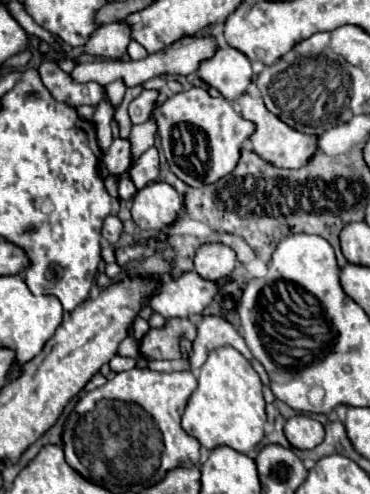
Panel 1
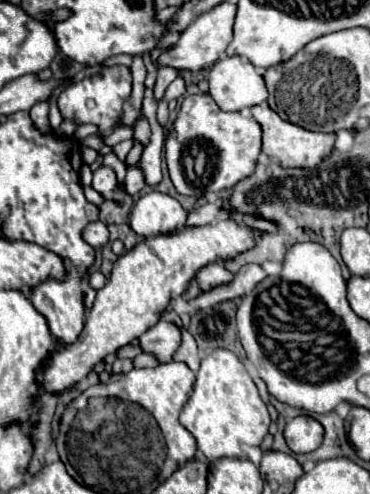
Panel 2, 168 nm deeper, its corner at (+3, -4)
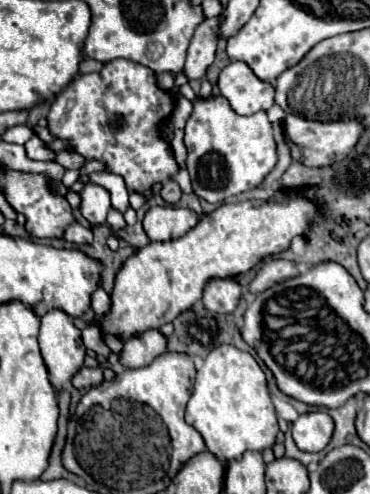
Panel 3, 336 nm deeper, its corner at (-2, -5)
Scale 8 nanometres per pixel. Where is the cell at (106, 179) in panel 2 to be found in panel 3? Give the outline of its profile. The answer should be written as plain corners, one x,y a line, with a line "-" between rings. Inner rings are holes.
86,183
82,193
82,215
90,223
106,223
106,215
110,211
110,193
102,185

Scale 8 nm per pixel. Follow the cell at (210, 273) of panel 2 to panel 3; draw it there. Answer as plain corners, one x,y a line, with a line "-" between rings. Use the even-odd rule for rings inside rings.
210,279
204,287
202,303
208,311
232,313
242,295
242,287
234,279

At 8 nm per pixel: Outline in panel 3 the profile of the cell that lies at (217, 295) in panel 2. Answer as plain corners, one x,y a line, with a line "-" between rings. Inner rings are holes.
272,259
268,263
264,263
260,267
260,271
256,273
256,277
252,279
250,283
250,293
260,293
276,283
282,283
290,277
296,275
296,267
294,263
290,261
284,261
284,259

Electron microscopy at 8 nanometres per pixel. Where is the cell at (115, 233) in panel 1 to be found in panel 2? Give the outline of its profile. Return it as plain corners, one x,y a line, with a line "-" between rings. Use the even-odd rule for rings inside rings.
89,222
85,228
83,228
83,240
93,246
93,248
101,248
107,240
109,240
109,232
107,232
107,226
103,222

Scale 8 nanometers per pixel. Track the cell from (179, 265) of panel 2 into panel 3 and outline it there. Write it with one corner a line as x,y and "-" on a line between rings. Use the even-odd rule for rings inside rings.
286,193
282,195
282,199
272,199
266,203
260,203
256,199
244,199
232,205
224,203
210,215
204,215
196,227
192,227
186,235
178,239
148,243
146,247
130,255
120,267
114,279
114,289
110,293
110,311
100,319
100,331
124,341
136,337
136,333
160,329
162,325
172,322
186,309
190,309
198,299
202,299
202,289
208,279
234,277
246,273
254,265
258,265
264,257
288,249
292,237
304,235
304,231
310,227
310,221
316,215
316,211
318,211
316,203
296,193

